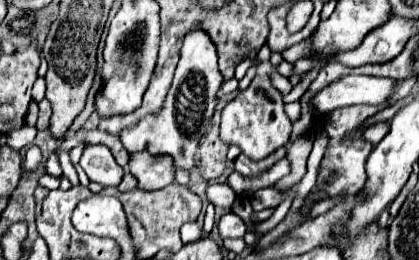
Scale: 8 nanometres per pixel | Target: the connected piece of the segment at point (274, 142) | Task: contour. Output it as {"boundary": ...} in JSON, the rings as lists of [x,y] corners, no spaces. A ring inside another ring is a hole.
{"boundary":[[[256,76],[246,90],[240,90],[238,96],[226,104],[220,122],[220,138],[226,144],[236,144],[242,154],[252,160],[262,160],[282,146],[286,146],[292,132],[292,122],[286,118],[282,94],[270,84],[268,76]]]}

